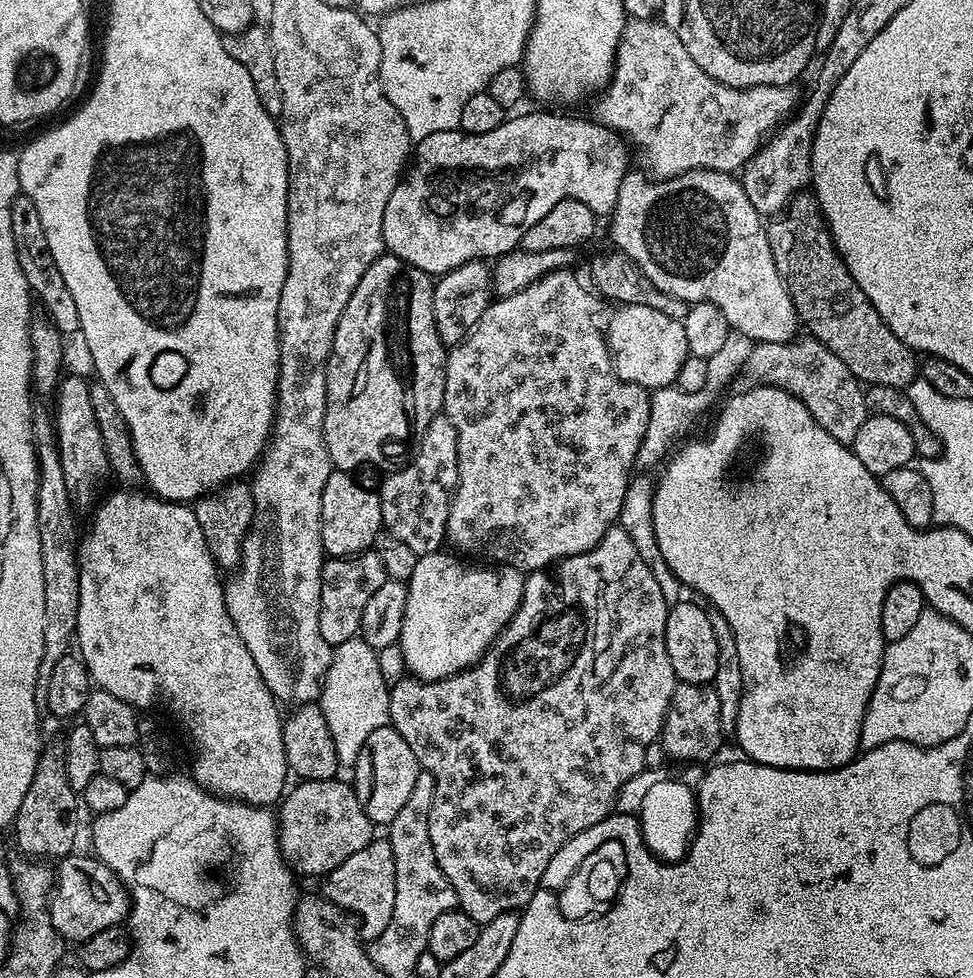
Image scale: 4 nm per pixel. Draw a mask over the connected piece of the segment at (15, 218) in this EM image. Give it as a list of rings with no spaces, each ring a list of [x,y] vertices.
[[[23,194],[16,196],[10,206],[10,230],[14,233],[14,250],[18,254],[18,262],[22,266],[22,274],[26,274],[31,295],[40,299],[42,307],[48,311],[47,319],[65,337],[76,336],[80,331],[78,322],[78,306],[66,282],[62,282],[62,274],[54,262],[54,254],[50,254],[50,246],[46,242],[46,230],[42,230],[42,217],[30,198]]]

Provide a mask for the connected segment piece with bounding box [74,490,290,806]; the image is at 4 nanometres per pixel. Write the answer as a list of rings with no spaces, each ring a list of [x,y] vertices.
[[[120,490],[124,492],[112,492],[104,500],[104,505],[97,510],[92,516],[92,525],[88,528],[88,533],[81,535],[78,540],[78,560],[79,560],[79,575],[80,575],[80,597],[78,598],[78,618],[77,628],[74,637],[75,647],[78,649],[78,655],[81,660],[84,661],[86,667],[88,667],[88,675],[97,689],[104,689],[115,698],[121,699],[122,702],[126,702],[136,710],[141,708],[148,708],[151,704],[156,704],[161,700],[166,707],[172,711],[172,716],[181,724],[182,727],[188,731],[188,736],[192,739],[192,744],[196,747],[196,757],[192,760],[192,772],[190,772],[191,779],[195,780],[200,787],[206,789],[207,792],[213,792],[215,796],[222,796],[225,798],[231,798],[233,800],[243,800],[245,804],[259,804],[261,806],[272,806],[277,803],[285,795],[286,785],[290,780],[290,773],[288,770],[288,763],[286,762],[286,746],[282,746],[282,730],[284,729],[284,716],[282,711],[280,712],[281,705],[278,703],[275,696],[273,696],[271,690],[266,686],[266,682],[262,678],[262,674],[258,674],[258,666],[254,666],[254,658],[250,658],[250,650],[246,650],[246,642],[242,642],[242,634],[238,634],[238,630],[234,626],[234,622],[230,618],[230,614],[226,610],[226,602],[224,601],[225,585],[220,584],[221,573],[218,571],[218,567],[215,561],[212,560],[211,552],[207,548],[206,538],[203,537],[202,527],[198,524],[198,519],[195,517],[193,509],[184,502],[169,502],[167,500],[161,500],[155,495],[147,494],[143,496],[142,493],[136,492],[140,490]]]

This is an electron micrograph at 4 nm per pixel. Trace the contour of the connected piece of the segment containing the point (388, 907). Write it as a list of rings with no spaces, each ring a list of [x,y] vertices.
[[[373,838],[358,854],[350,854],[342,866],[323,877],[322,895],[329,904],[336,904],[345,912],[360,919],[358,935],[370,942],[390,926],[394,914],[394,850],[386,838]]]

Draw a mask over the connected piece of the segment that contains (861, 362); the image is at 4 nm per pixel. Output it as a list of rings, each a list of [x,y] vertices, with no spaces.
[[[797,194],[788,201],[788,207],[779,213],[766,228],[768,246],[774,260],[774,266],[780,277],[784,279],[784,285],[788,287],[788,293],[792,304],[796,307],[796,315],[799,323],[809,328],[811,339],[822,342],[854,374],[856,379],[865,385],[881,384],[882,386],[894,386],[901,390],[918,376],[918,360],[913,349],[907,348],[898,337],[892,333],[890,326],[882,322],[878,310],[862,294],[858,282],[846,270],[842,258],[832,241],[832,235],[828,229],[828,223],[820,212],[820,205],[816,203],[816,197],[812,194]]]

